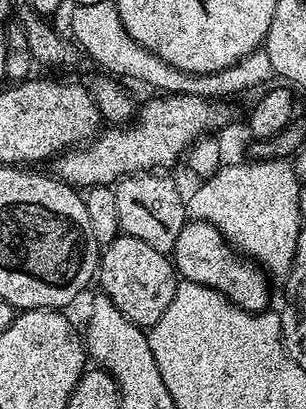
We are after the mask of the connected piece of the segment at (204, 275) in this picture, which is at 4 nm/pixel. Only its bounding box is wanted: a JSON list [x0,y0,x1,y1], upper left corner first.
[171,219,270,312]

